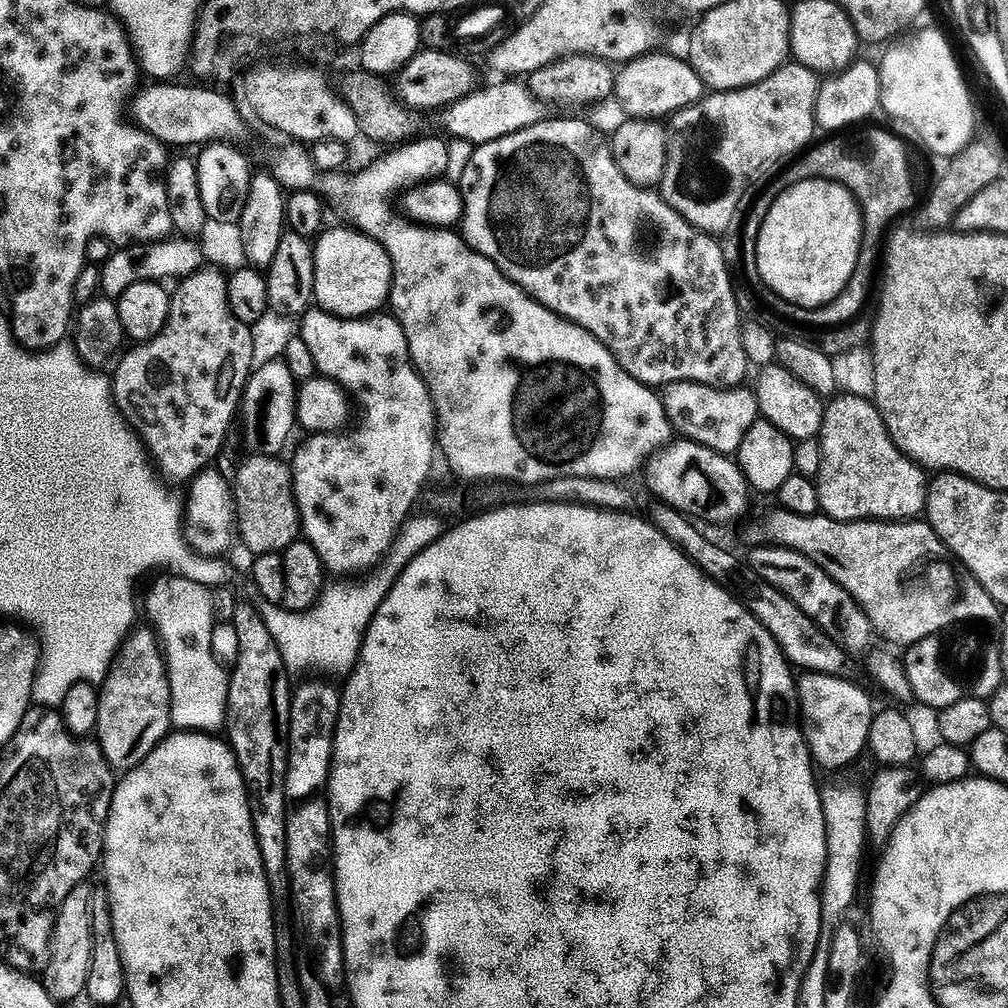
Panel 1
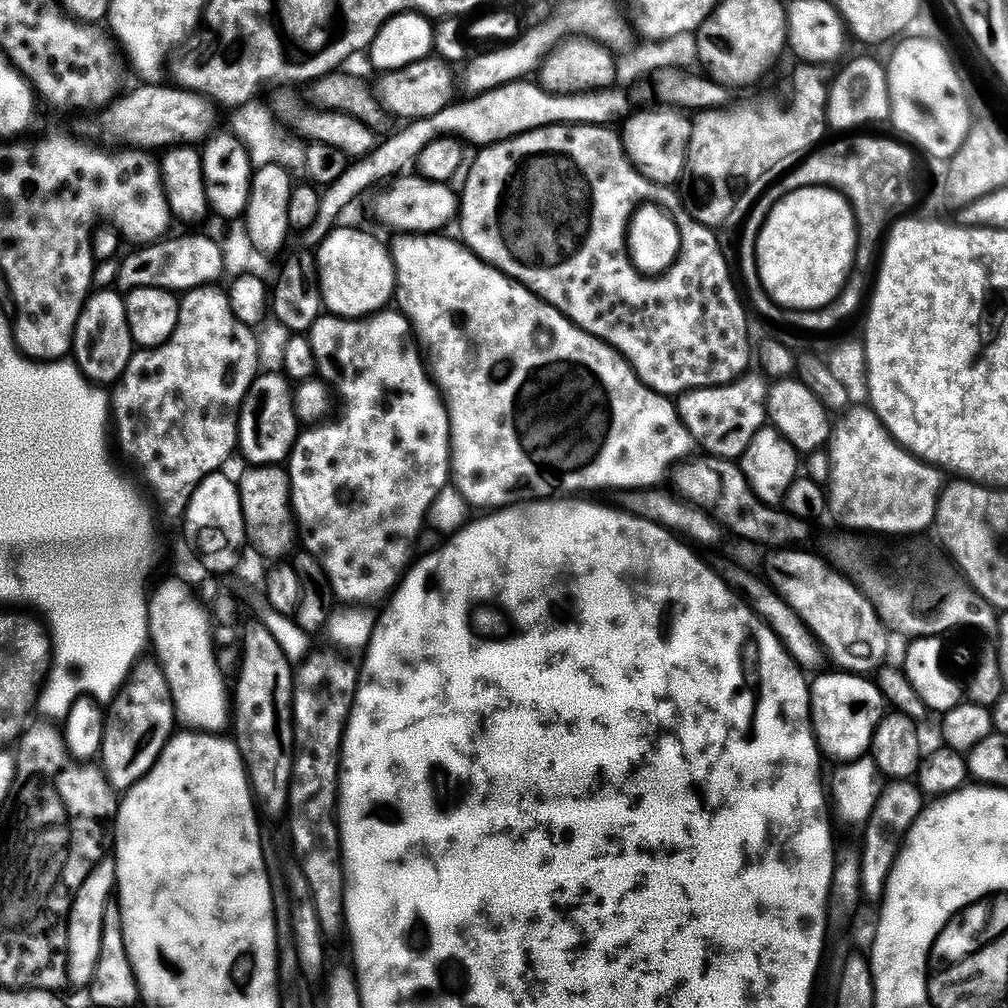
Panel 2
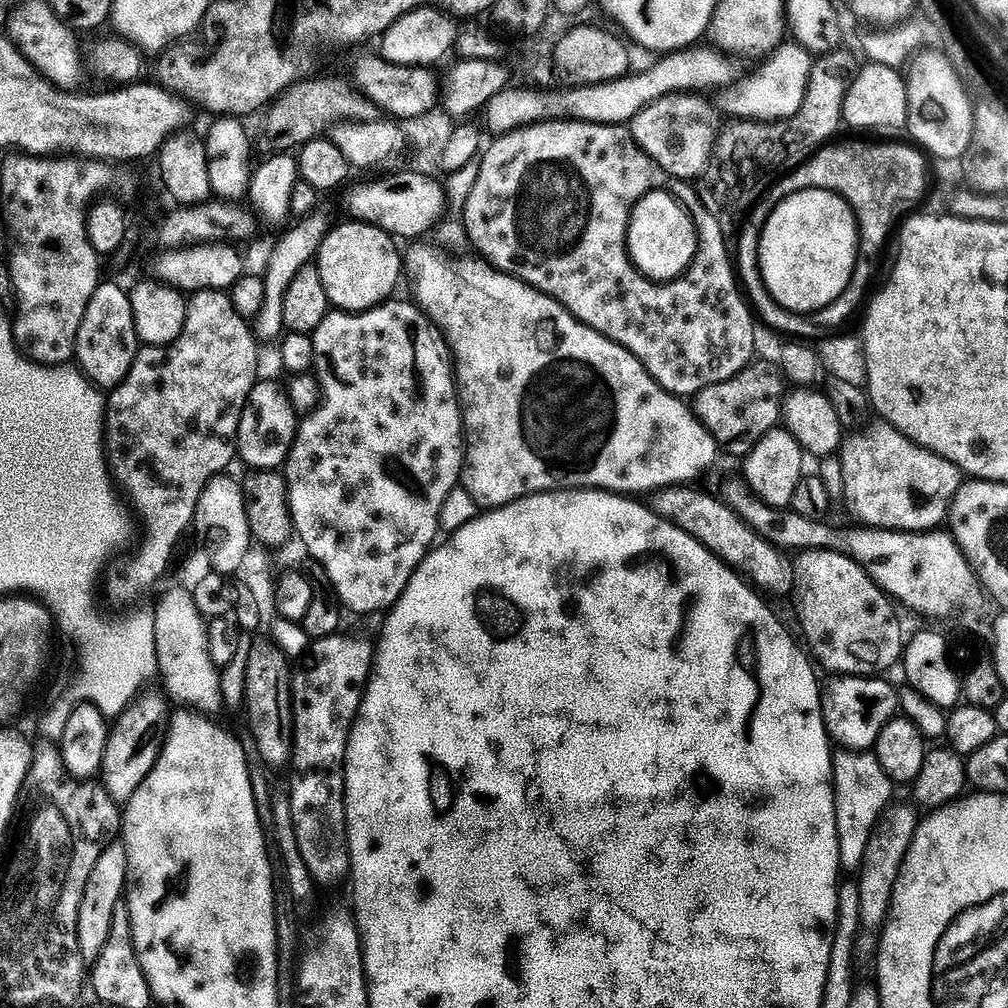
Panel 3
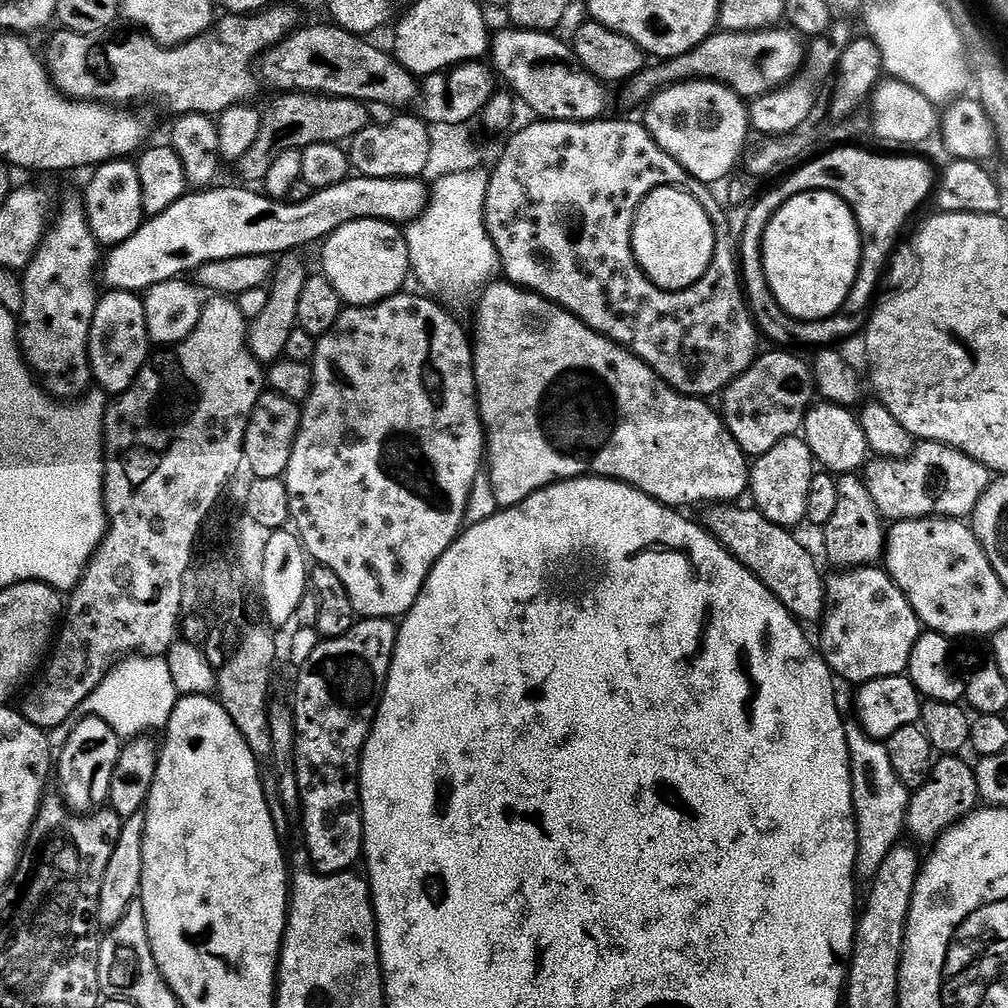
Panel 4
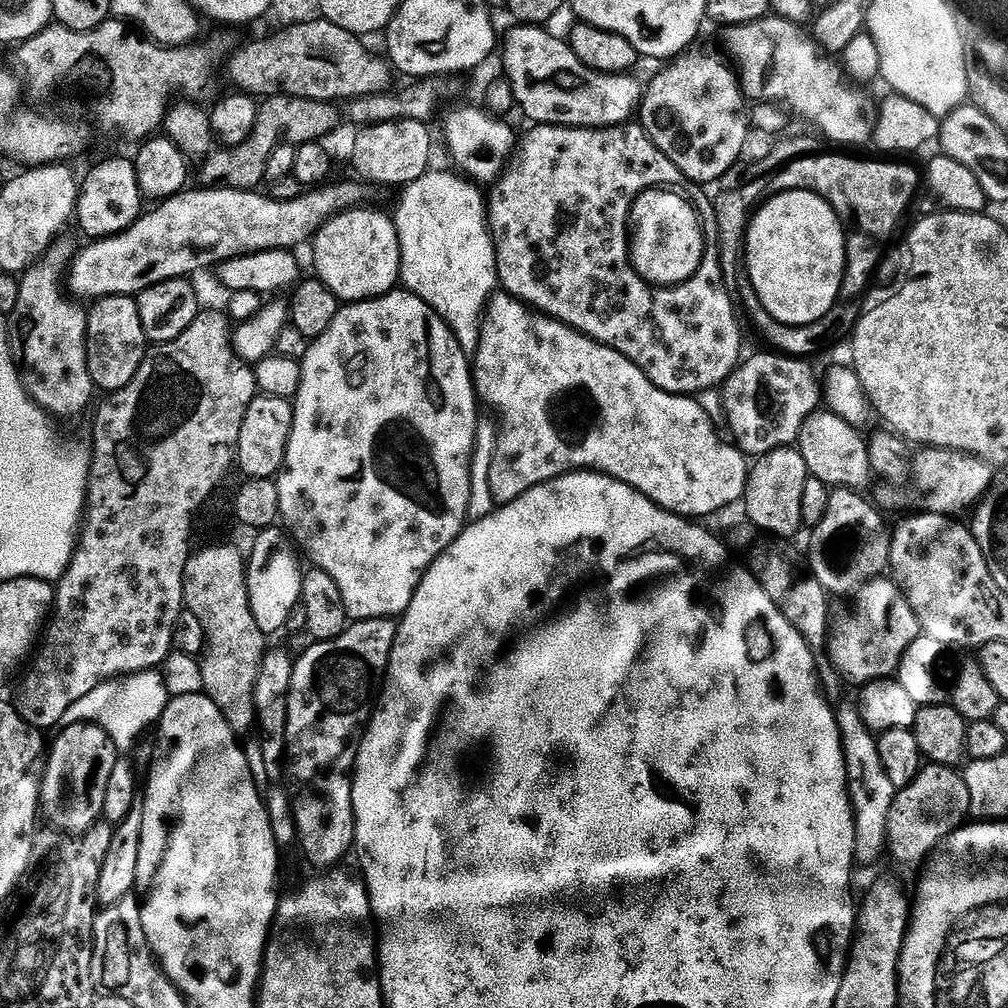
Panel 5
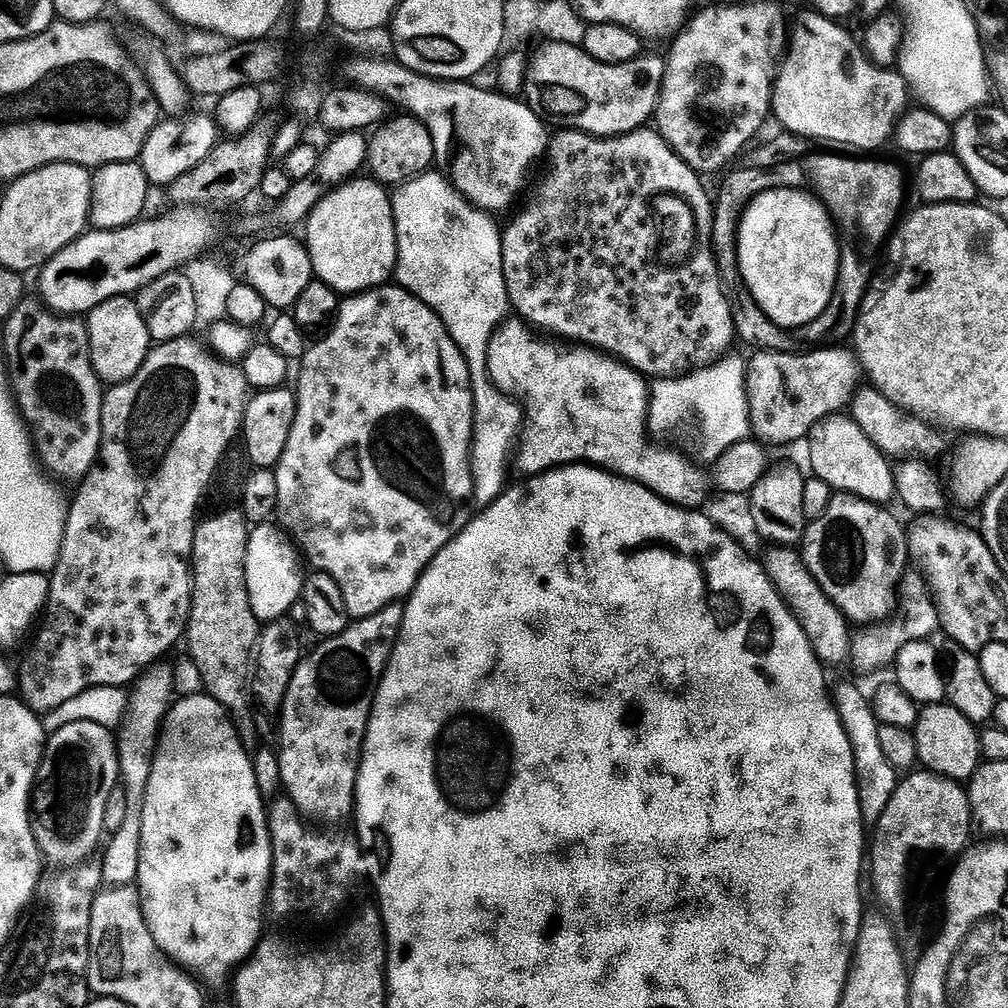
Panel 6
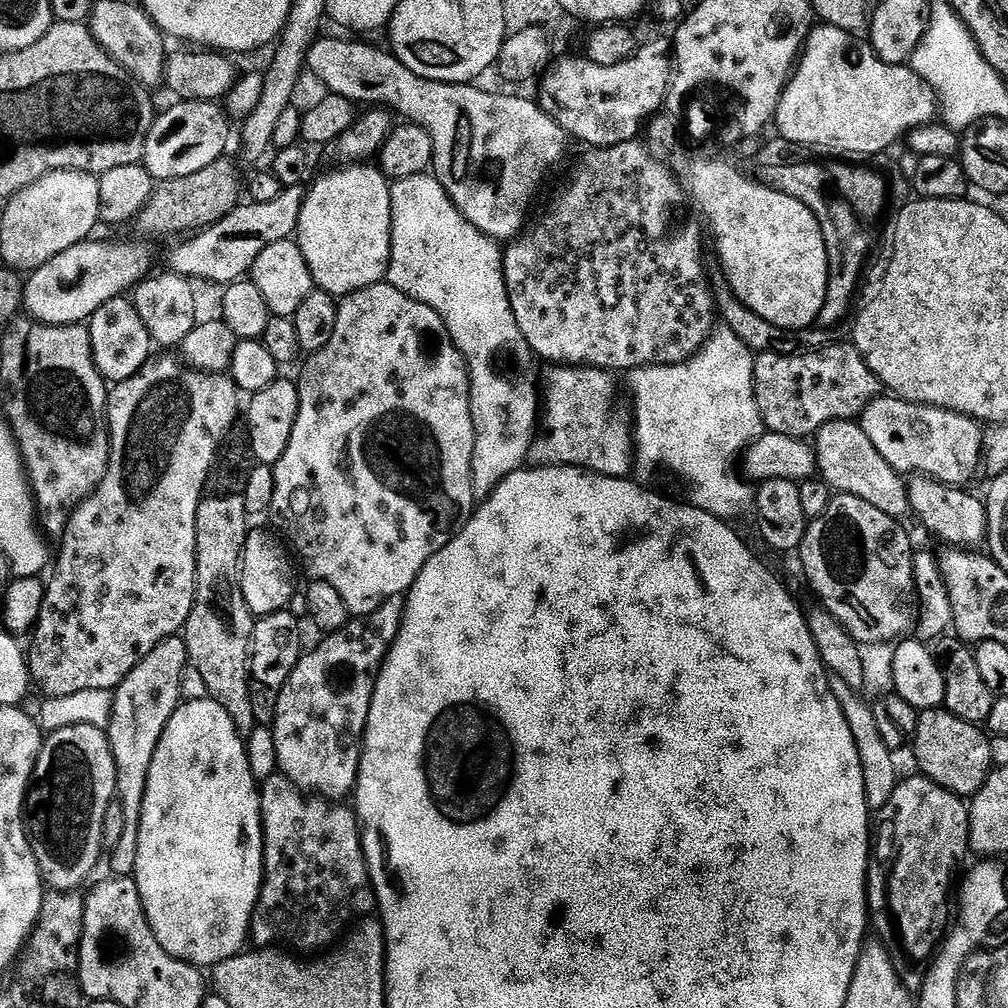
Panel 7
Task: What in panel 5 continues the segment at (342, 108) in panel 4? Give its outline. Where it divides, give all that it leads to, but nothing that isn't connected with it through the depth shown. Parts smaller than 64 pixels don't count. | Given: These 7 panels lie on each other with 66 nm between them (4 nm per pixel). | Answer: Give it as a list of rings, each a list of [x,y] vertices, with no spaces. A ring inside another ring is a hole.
[[[270,96],[259,105],[257,120],[253,132],[241,145],[221,147],[213,151],[207,160],[199,165],[199,183],[206,188],[233,188],[234,190],[256,190],[266,180],[266,162],[270,162],[270,154],[280,144],[296,142],[303,138],[308,142],[320,142],[340,124],[342,112],[335,103],[308,101],[300,97]]]

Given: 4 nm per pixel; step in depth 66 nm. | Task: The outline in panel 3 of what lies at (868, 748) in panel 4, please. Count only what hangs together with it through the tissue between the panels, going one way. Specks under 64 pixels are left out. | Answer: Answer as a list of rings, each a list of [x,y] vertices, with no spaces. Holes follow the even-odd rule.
[[[858,752],[848,756],[850,757],[846,760],[847,769],[837,767],[833,771],[833,788],[836,798],[836,825],[838,826],[839,836],[840,865],[845,871],[853,870],[854,872],[863,867],[864,856],[872,833],[883,814],[889,809],[887,806],[892,800],[896,786],[889,776],[885,774],[875,753]]]

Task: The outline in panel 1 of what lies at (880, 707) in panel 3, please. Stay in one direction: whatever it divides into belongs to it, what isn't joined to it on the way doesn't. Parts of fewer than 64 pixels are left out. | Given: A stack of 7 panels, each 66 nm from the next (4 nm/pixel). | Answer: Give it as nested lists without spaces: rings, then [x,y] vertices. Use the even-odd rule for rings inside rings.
[[[809,671],[801,675],[798,680],[798,716],[802,721],[804,740],[808,744],[808,750],[817,765],[824,768],[844,768],[852,764],[860,755],[865,754],[868,745],[868,735],[871,732],[871,724],[874,717],[872,700],[854,684],[851,679],[843,679],[839,676],[824,676],[822,673]]]

